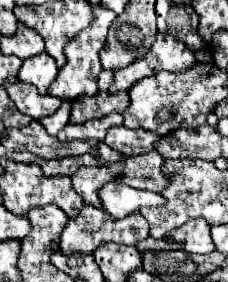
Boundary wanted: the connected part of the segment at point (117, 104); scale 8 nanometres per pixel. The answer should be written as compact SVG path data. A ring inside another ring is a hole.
M107 70L101 72L99 76L99 92L97 96L79 96L73 100L73 110L71 110L71 122L81 124L93 118L107 116L111 112L125 112L129 106L129 94L127 92L109 92L109 86L113 82L113 74Z

